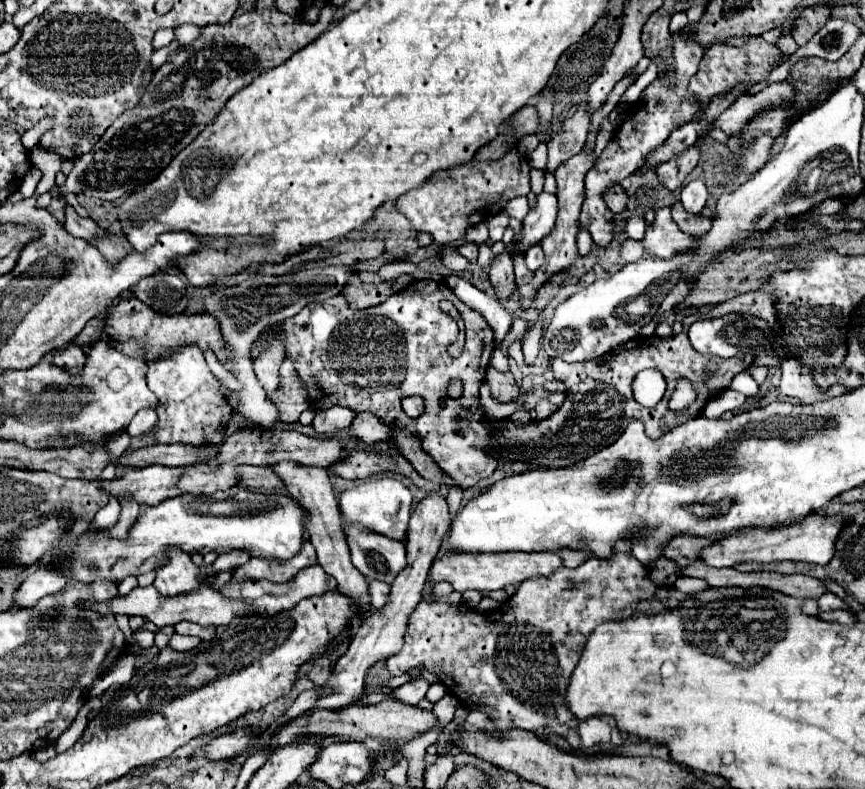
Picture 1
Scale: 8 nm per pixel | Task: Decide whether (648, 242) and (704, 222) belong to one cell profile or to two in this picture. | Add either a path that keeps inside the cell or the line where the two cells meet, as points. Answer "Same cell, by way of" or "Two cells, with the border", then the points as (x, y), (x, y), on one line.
Two cells, with the border (671, 208), (671, 216), (676, 225), (684, 233), (694, 237)

